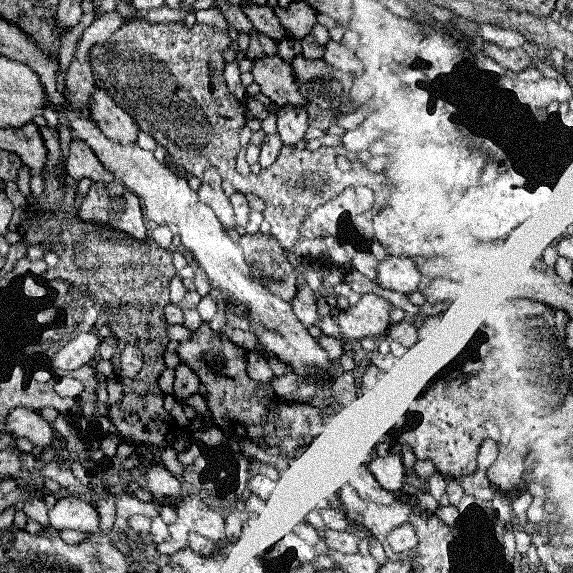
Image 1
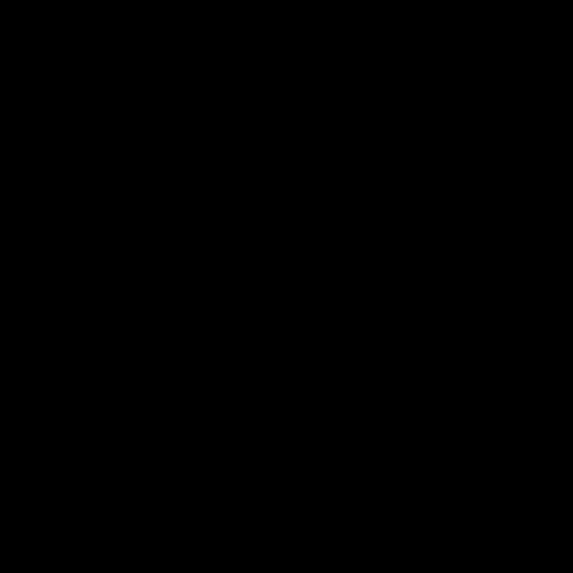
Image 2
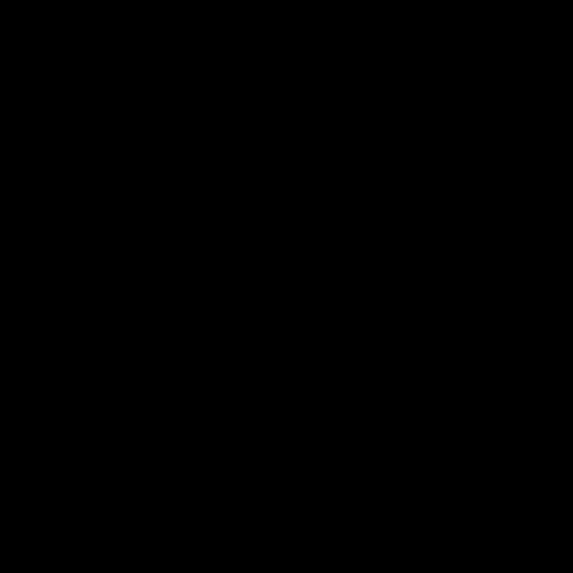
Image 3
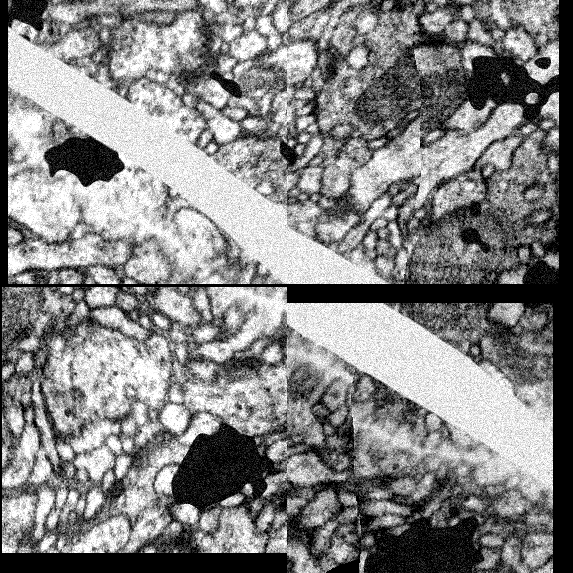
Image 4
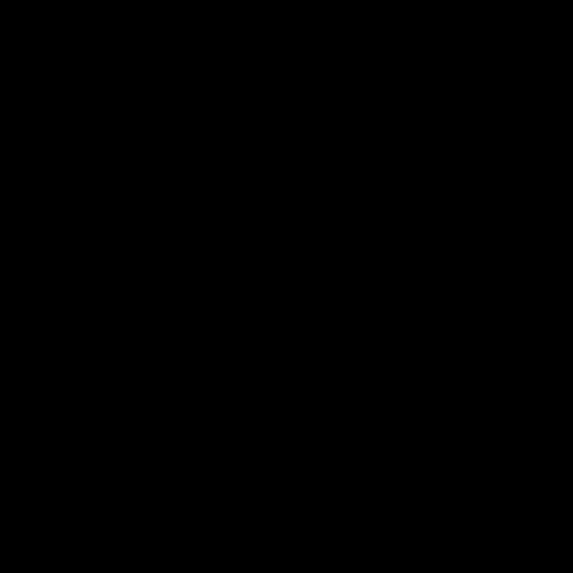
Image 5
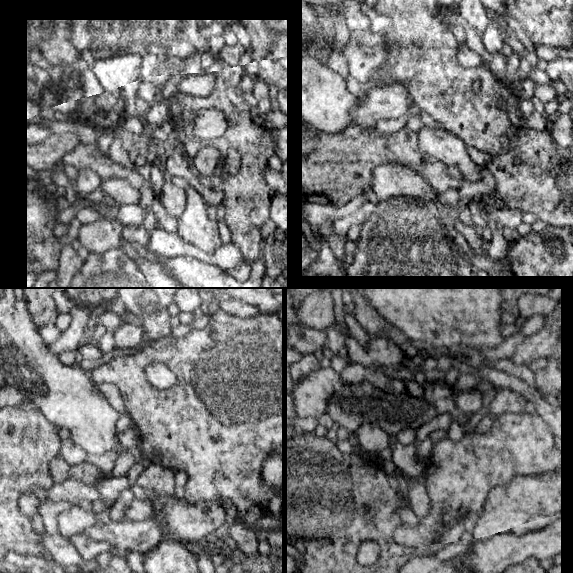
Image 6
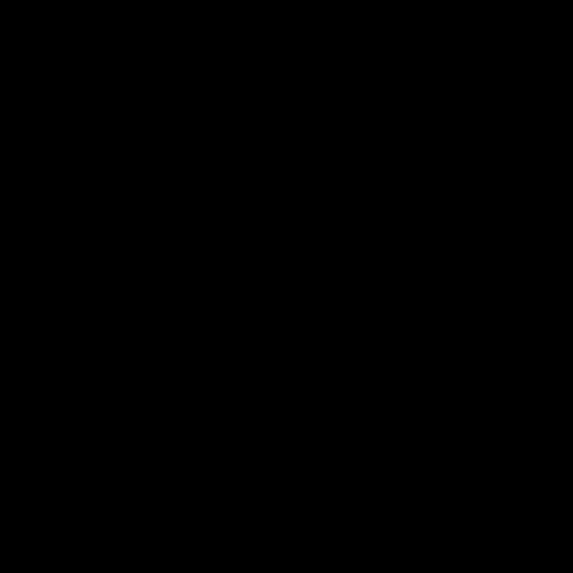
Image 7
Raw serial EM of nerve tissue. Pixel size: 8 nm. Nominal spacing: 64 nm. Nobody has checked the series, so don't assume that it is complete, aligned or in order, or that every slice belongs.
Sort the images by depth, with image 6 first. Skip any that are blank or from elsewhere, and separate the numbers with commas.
6, 1, 4

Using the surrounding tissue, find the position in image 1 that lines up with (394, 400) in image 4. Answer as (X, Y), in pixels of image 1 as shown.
(142, 327)

